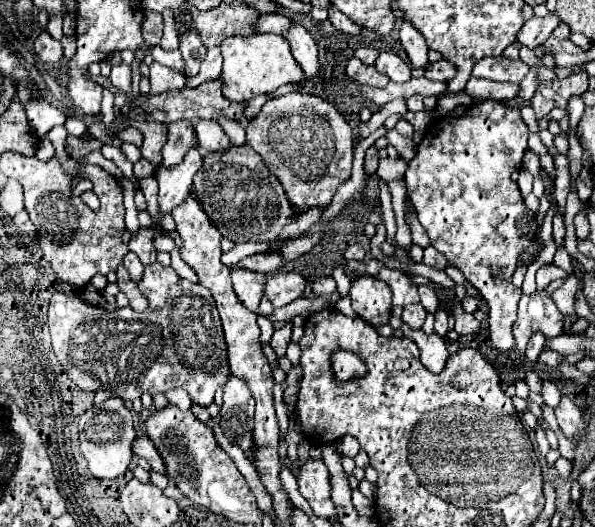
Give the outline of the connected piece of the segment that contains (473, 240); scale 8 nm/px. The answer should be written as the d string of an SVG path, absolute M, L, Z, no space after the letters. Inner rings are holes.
M483 100L467 108L459 116L445 116L431 124L423 142L417 146L417 156L411 160L405 180L409 198L415 206L417 218L431 238L431 246L437 248L451 266L463 272L467 282L471 282L481 298L489 306L489 338L497 350L513 350L515 338L511 328L517 318L517 304L521 298L521 288L511 284L511 276L517 268L517 260L523 250L531 246L537 238L537 220L531 212L511 174L521 166L521 158L527 150L529 128L525 126L521 112L511 110L495 100Z

